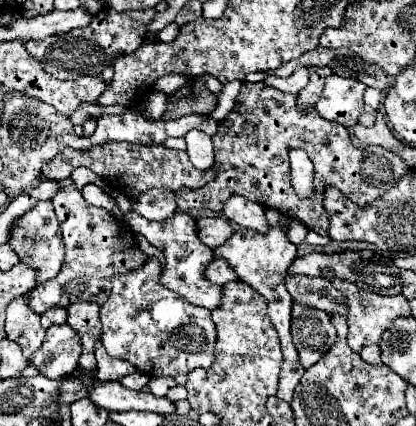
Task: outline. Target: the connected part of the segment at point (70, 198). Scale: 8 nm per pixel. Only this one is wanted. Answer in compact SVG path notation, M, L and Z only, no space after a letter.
M76 186L60 188L60 192L52 198L52 204L60 222L66 258L62 270L54 278L42 282L26 294L26 304L30 310L36 310L36 314L44 314L52 306L66 308L74 302L94 302L102 306L112 288L110 278L142 266L148 256L138 250L136 236L126 222L118 222L118 218L114 218L108 210L88 204Z

